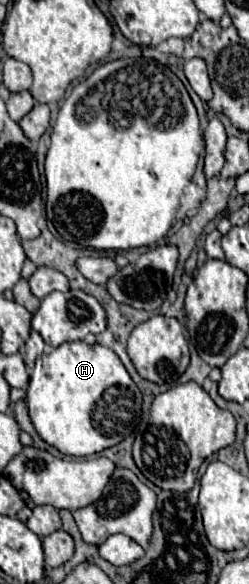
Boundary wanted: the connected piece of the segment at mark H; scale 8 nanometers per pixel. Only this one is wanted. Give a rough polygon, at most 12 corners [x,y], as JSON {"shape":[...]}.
{"shape":[[112,349],[40,357],[26,407],[64,455],[134,431],[142,395]]}

